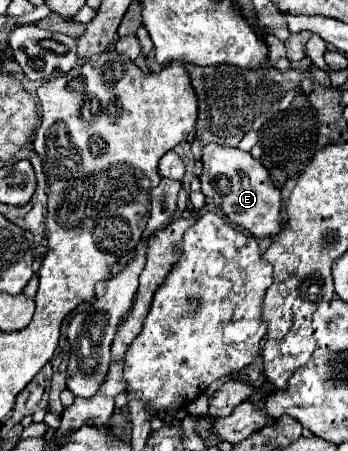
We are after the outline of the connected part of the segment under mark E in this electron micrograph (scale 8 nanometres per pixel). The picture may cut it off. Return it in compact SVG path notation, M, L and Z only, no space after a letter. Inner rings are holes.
M207 145L207 149L203 151L203 157L201 157L201 163L203 163L203 173L199 175L199 181L201 181L203 195L213 199L213 203L225 213L225 217L233 225L247 229L257 239L273 237L281 231L281 213L279 213L281 211L281 193L269 183L269 171L257 159L253 159L251 153L247 153L243 149L225 147L225 145Z

